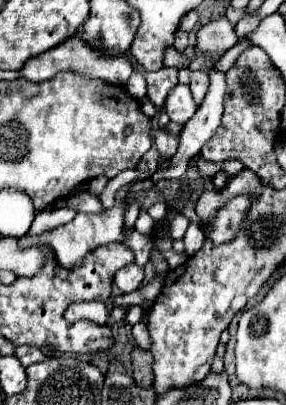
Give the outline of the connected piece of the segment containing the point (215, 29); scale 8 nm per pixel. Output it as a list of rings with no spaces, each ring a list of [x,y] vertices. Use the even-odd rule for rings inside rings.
[[[221,16],[213,22],[209,22],[207,26],[203,26],[197,34],[197,50],[195,54],[201,52],[209,52],[209,54],[225,54],[231,46],[235,46],[242,38],[235,34],[231,22],[227,20],[227,16]]]

